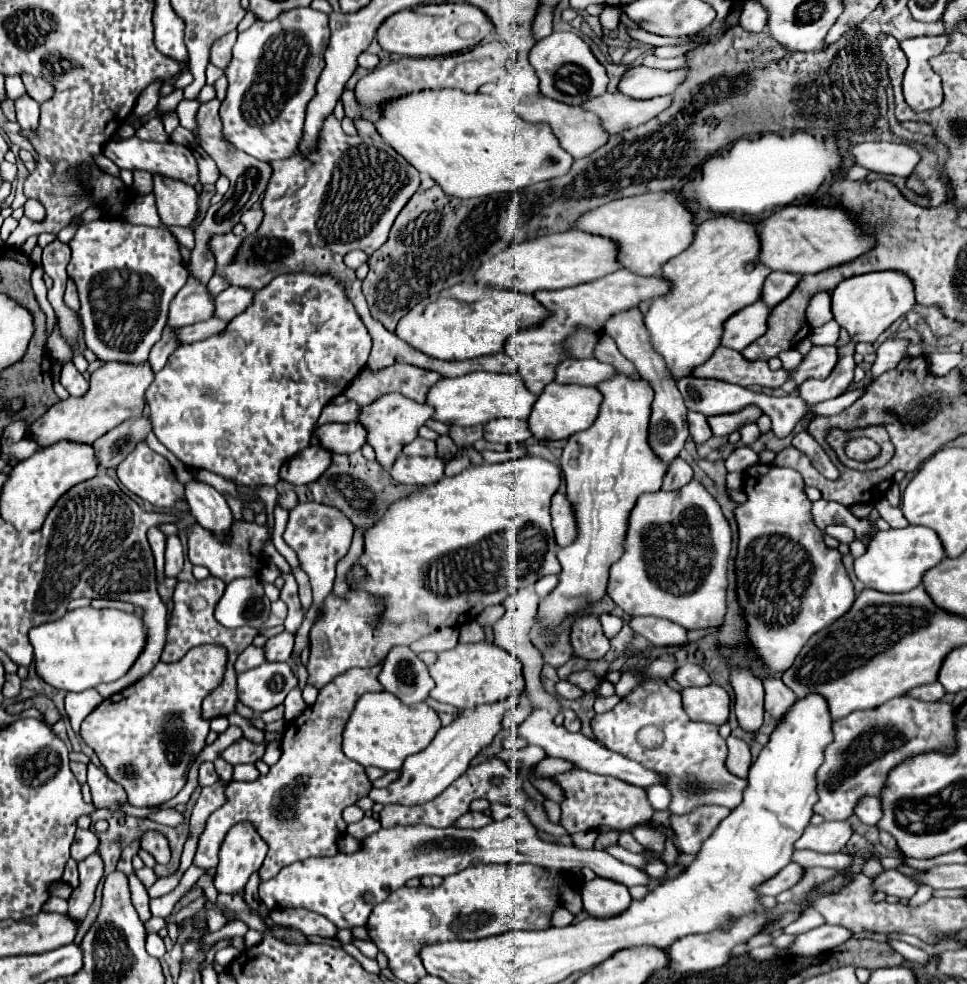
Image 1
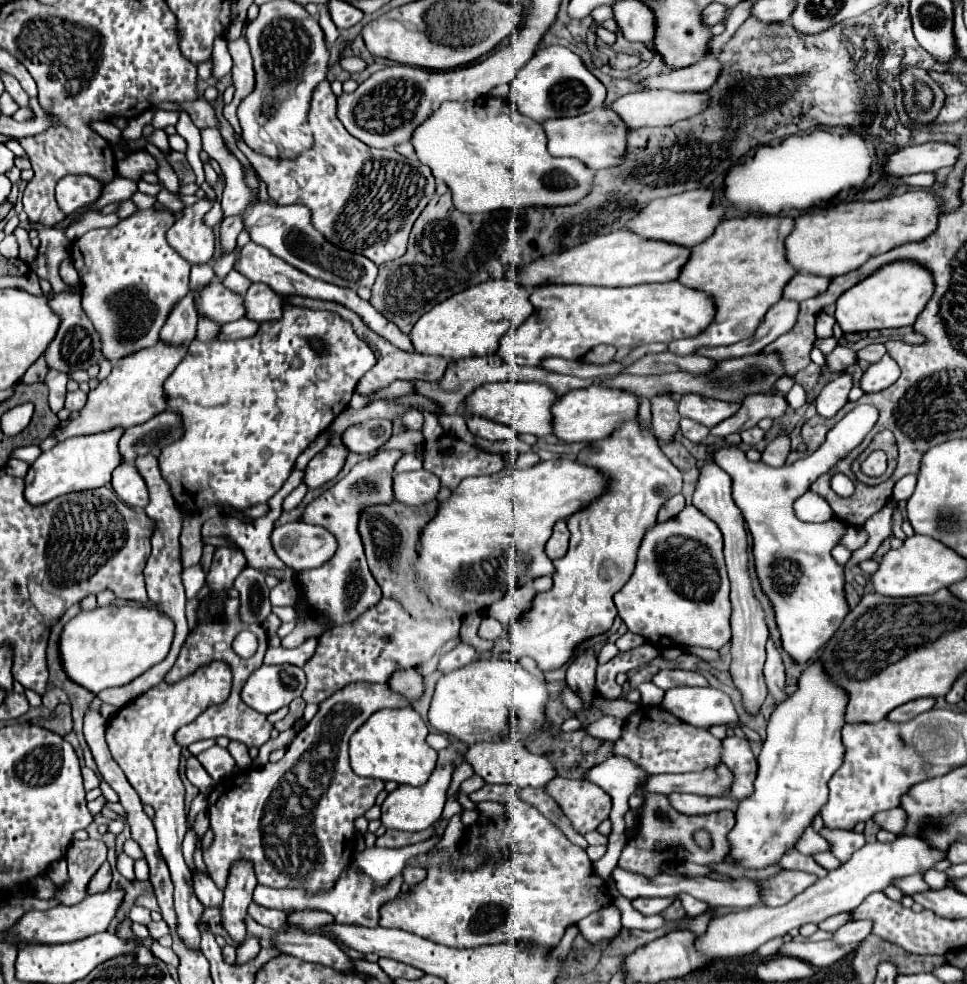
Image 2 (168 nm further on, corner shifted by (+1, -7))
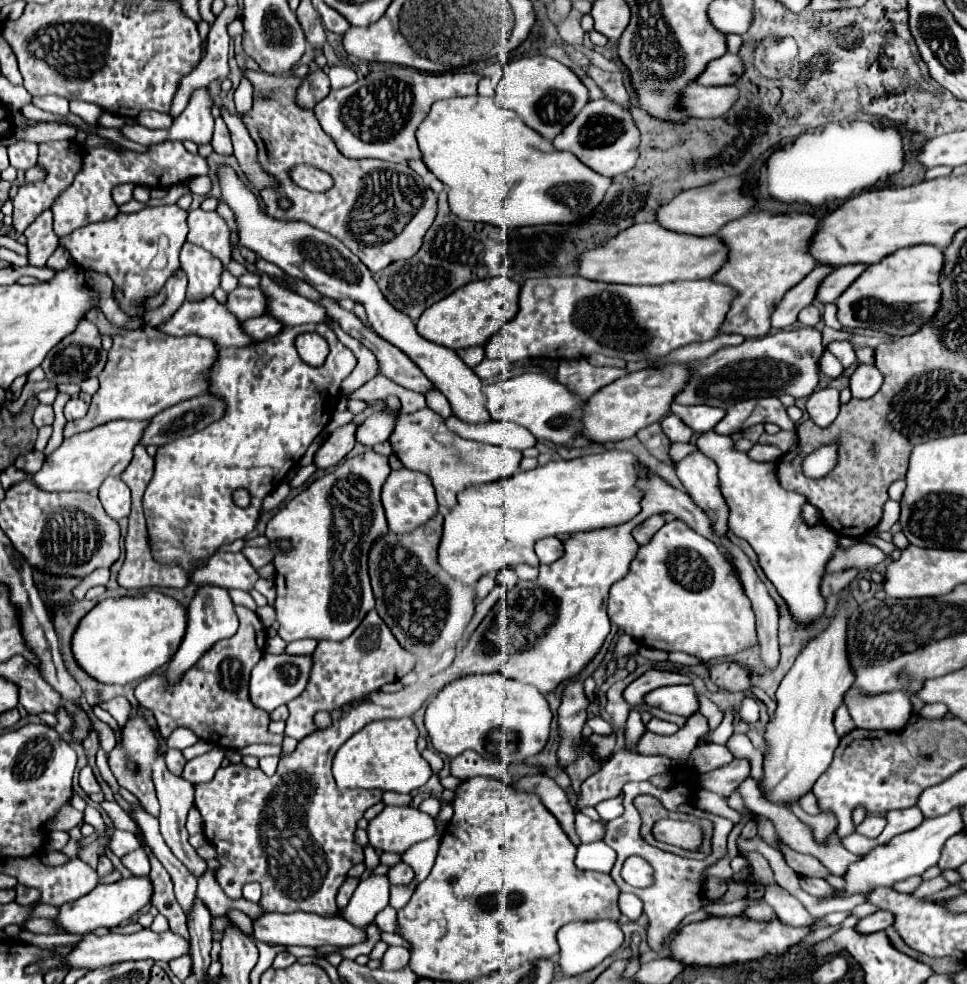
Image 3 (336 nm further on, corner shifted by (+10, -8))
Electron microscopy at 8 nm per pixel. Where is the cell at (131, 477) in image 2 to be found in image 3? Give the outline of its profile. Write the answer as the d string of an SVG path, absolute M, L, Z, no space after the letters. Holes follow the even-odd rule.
M117 476L107 478L101 488L99 488L99 500L105 508L105 512L115 518L121 520L131 512L131 494L125 482L121 482Z

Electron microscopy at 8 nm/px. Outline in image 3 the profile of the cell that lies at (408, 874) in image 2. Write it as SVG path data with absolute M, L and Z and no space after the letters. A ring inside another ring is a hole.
M399 862L387 872L387 876L389 876L391 884L409 884L413 880L413 870L411 870L409 864Z

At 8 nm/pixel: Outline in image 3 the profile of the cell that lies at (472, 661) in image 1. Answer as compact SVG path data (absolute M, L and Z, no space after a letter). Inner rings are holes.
M499 672L469 674L469 676L449 682L429 700L423 722L425 722L427 734L429 734L435 750L447 754L449 758L461 754L463 750L475 750L483 758L497 756L503 762L517 762L517 760L535 756L545 746L545 742L549 738L551 710L549 710L545 696L529 684L521 684L519 680L509 680L509 678L501 676Z

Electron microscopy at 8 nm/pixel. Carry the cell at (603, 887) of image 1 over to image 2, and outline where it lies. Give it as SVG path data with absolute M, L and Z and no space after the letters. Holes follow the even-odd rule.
M610 905L594 915L584 917L582 921L578 921L578 929L580 929L580 935L592 947L600 947L602 941L612 941L614 937L620 935L620 931L622 931L620 911L614 905Z

